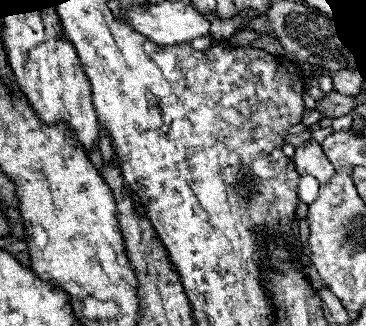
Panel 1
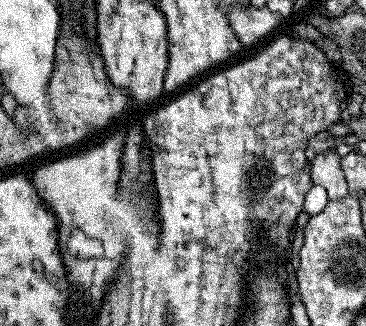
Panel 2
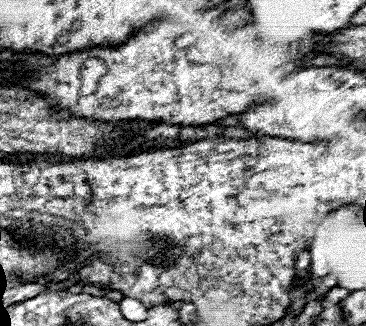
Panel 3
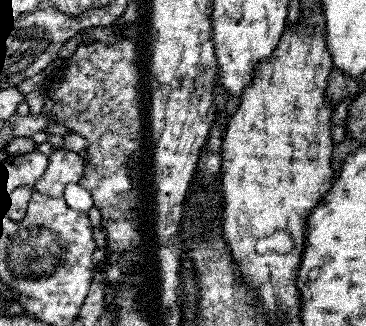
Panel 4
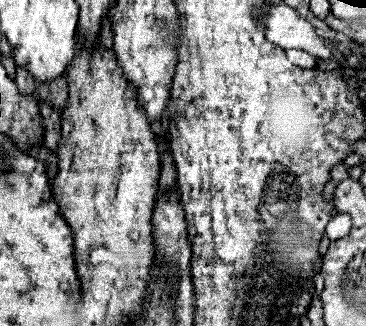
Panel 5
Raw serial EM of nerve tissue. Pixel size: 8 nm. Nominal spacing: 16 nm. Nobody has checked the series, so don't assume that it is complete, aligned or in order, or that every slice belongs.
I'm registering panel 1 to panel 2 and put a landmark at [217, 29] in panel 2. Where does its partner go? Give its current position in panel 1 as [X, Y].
[125, 37]

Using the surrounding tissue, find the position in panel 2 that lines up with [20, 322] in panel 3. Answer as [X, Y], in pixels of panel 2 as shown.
[330, 320]

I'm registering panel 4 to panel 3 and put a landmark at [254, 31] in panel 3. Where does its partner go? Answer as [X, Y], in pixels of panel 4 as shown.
[323, 71]

